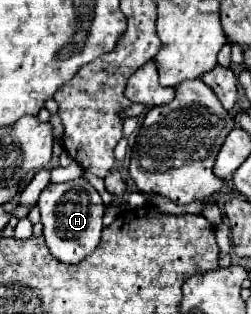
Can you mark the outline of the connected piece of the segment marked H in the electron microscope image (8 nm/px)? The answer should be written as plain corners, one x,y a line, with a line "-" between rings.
77,178
63,184
49,184
43,190
37,208
41,210
45,244
57,260
65,264
79,264
99,246
103,230
101,218
105,212
105,204
99,192
85,178

